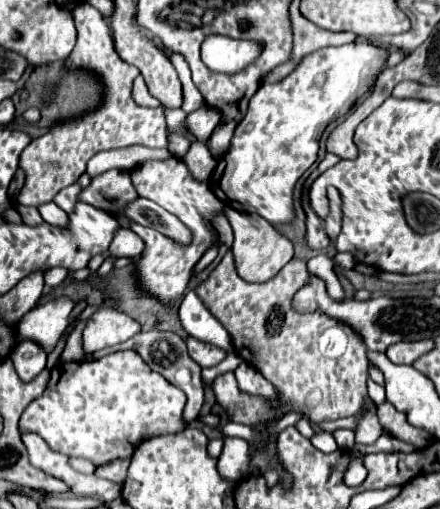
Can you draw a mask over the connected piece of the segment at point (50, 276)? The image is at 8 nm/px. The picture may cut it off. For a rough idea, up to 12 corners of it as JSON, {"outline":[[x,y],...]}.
{"outline":[[56,267],[48,269],[46,283],[56,287],[66,279],[68,271]]}

